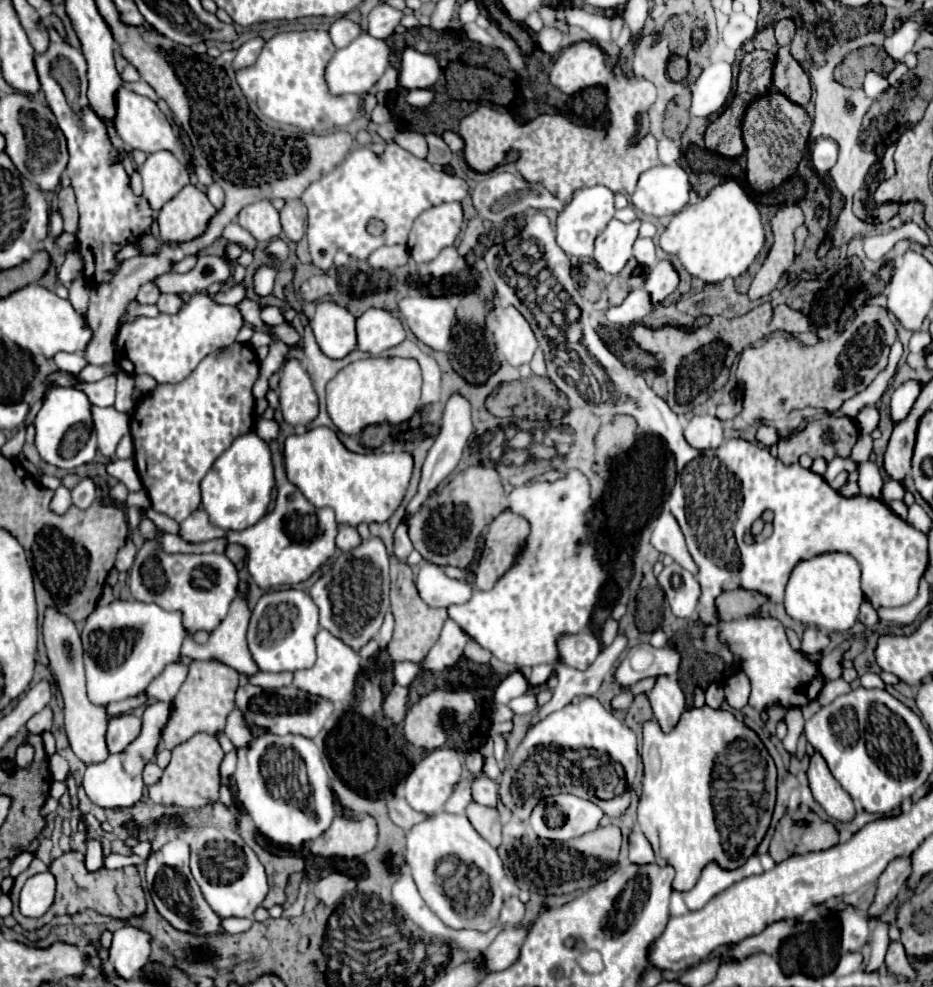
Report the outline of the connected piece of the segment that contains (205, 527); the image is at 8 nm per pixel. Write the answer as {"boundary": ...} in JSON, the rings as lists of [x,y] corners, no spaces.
{"boundary":[[[202,508],[192,512],[192,516],[188,516],[180,524],[180,532],[178,532],[178,536],[182,540],[188,540],[188,542],[206,542],[212,538],[220,538],[224,534],[226,532],[222,528],[216,528],[214,524],[210,524],[208,514]]]}

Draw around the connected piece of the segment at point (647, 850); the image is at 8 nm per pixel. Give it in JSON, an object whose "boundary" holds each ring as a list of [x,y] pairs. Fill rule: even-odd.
{"boundary":[[[634,830],[630,834],[630,862],[632,864],[652,864],[654,862],[654,852],[650,842],[646,840],[646,836],[640,830]]]}

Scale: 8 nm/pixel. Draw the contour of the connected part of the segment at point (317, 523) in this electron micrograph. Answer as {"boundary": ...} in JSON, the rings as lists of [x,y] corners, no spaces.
{"boundary":[[[276,440],[270,442],[270,450],[278,484],[278,498],[274,512],[242,532],[228,532],[230,542],[242,544],[248,550],[247,570],[252,580],[262,590],[278,586],[296,586],[300,582],[306,582],[320,566],[324,566],[334,556],[336,552],[334,538],[338,530],[332,510],[312,506],[304,498],[304,494],[300,494],[300,490],[292,486],[292,482],[288,482],[284,474],[282,452]]]}

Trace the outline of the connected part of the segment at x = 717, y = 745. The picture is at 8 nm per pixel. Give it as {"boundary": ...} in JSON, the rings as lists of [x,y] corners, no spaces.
{"boundary":[[[710,706],[686,710],[678,726],[668,734],[660,730],[656,720],[644,724],[644,744],[640,752],[644,760],[644,788],[638,804],[638,826],[654,848],[658,836],[660,854],[656,854],[656,864],[672,866],[676,870],[672,888],[678,892],[692,890],[708,862],[716,862],[726,870],[736,868],[720,846],[720,834],[710,802],[710,772],[718,752],[740,738],[754,744],[764,756],[768,776],[766,790],[774,790],[774,760],[766,754],[760,738],[740,720],[736,720],[732,712],[712,710]]]}

